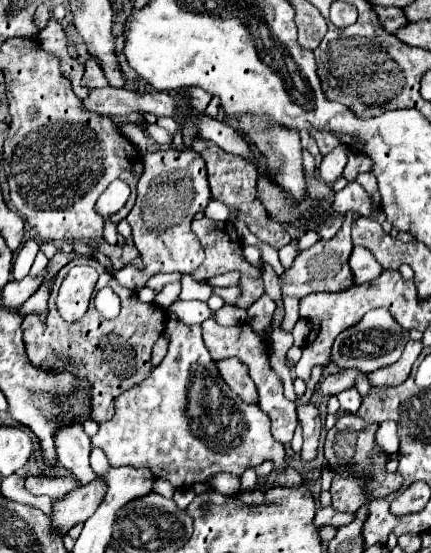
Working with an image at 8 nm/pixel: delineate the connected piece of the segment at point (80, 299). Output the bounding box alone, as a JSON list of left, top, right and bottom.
[57,266,97,322]

